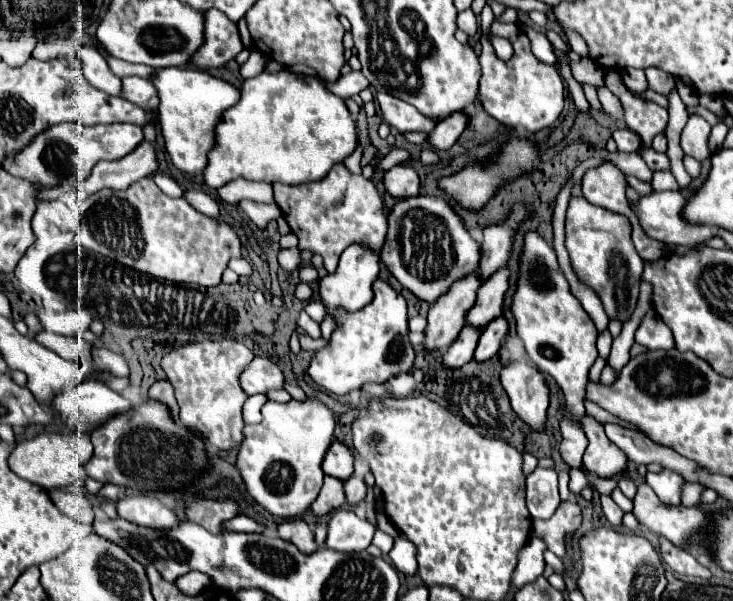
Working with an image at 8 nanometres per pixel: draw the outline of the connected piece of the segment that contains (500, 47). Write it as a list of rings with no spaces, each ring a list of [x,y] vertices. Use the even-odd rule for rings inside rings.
[[[489,36],[491,40],[491,46],[493,46],[493,50],[495,50],[495,54],[499,56],[499,58],[503,58],[503,60],[507,60],[511,54],[513,54],[513,48],[511,48],[511,44],[509,44],[509,40],[505,40],[505,38],[499,38],[499,36]]]

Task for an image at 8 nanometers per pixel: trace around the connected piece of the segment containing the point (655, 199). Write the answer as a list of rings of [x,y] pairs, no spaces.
[[[653,192],[649,196],[641,196],[641,200],[637,202],[637,206],[633,208],[643,230],[663,242],[663,244],[703,244],[707,240],[711,240],[715,236],[715,230],[711,226],[705,226],[705,224],[689,224],[683,220],[681,212],[687,204],[687,198],[681,194],[681,192]]]

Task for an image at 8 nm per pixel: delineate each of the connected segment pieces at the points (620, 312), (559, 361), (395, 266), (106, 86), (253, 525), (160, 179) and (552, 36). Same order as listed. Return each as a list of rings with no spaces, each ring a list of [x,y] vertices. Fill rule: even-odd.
[[[571,198],[567,208],[565,234],[565,246],[579,282],[597,292],[609,320],[627,322],[637,306],[643,268],[643,260],[631,242],[629,218],[593,206],[585,198]]]
[[[529,232],[525,236],[525,248],[523,248],[523,256],[521,256],[521,276],[519,276],[517,292],[513,296],[511,310],[517,320],[517,334],[523,340],[529,358],[543,372],[551,374],[557,380],[557,384],[565,392],[565,402],[569,404],[569,408],[573,408],[573,412],[585,412],[583,398],[585,398],[585,388],[587,388],[587,374],[589,374],[589,368],[593,366],[593,362],[597,360],[597,348],[595,348],[597,328],[595,328],[593,320],[589,318],[589,314],[579,304],[579,300],[569,292],[569,284],[567,284],[565,276],[559,274],[555,250],[535,232]]]
[[[439,196],[397,200],[387,216],[389,230],[381,248],[381,262],[417,298],[435,302],[449,286],[479,266],[479,244],[467,232],[461,216]]]
[[[81,46],[79,52],[81,52],[81,64],[87,80],[95,88],[101,88],[103,92],[117,96],[117,92],[121,92],[121,80],[109,70],[105,58],[91,46]]]
[[[237,516],[237,518],[233,518],[229,522],[229,530],[237,530],[237,532],[265,532],[267,528],[261,522],[253,520],[251,516]]]
[[[155,174],[153,180],[155,180],[155,184],[157,184],[157,186],[167,194],[167,196],[171,196],[171,198],[181,198],[181,196],[183,196],[183,190],[179,188],[179,184],[177,184],[171,176]]]
[[[547,30],[545,34],[547,34],[547,40],[551,42],[553,48],[557,48],[557,50],[561,50],[561,52],[569,52],[569,46],[567,46],[567,42],[563,40],[563,36],[561,36],[559,32],[555,32],[555,30]]]

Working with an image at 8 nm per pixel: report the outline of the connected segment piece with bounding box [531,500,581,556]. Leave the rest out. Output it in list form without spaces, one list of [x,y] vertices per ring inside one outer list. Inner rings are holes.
[[[575,500],[563,502],[559,506],[559,510],[547,518],[547,520],[533,520],[531,526],[531,536],[539,538],[545,542],[545,546],[557,554],[563,556],[565,554],[565,536],[571,534],[573,530],[577,530],[581,524],[581,512]]]

